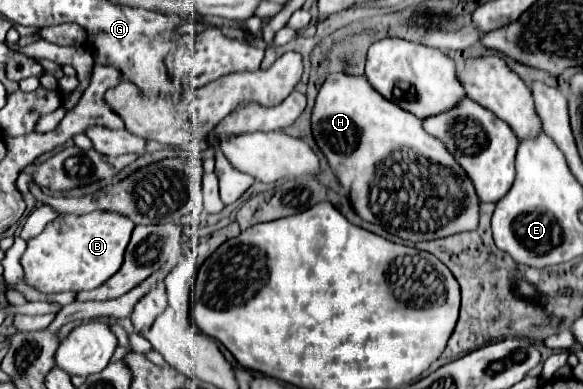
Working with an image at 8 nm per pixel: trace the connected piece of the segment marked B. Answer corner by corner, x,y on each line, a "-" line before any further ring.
92,212
84,216
62,214
46,224
36,238
28,240
28,248
22,256
24,276
28,284
46,294
94,290
120,270
132,230
132,220
112,212

